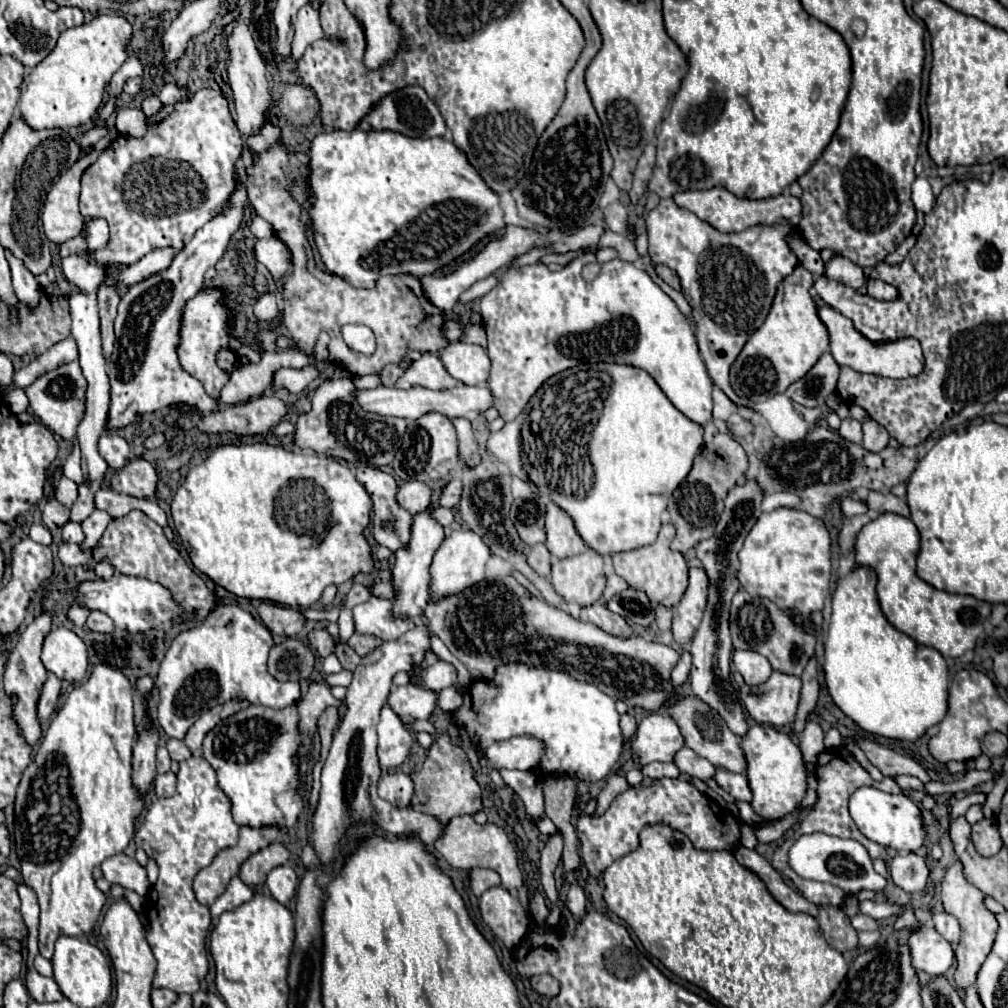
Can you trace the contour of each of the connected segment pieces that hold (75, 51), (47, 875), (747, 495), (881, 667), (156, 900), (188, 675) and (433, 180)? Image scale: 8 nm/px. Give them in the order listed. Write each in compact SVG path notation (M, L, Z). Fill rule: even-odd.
M96 16L60 34L54 50L22 82L20 112L36 130L80 126L94 118L102 104L108 78L128 60L132 24L124 16Z
M98 664L92 670L90 678L70 692L66 704L50 722L50 728L42 738L34 762L30 768L26 768L24 778L18 786L14 806L16 852L20 858L24 884L36 892L42 910L40 954L46 960L52 960L56 938L78 938L94 930L94 924L98 922L106 904L106 894L96 888L92 870L106 858L124 852L124 848L134 838L136 820L144 810L144 796L140 796L132 784L134 740L134 686L120 670Z
M746 480L744 484L736 484L724 500L726 508L714 528L714 536L708 540L702 540L696 546L696 556L700 558L708 574L710 590L708 590L708 606L706 606L702 624L698 626L694 640L692 640L692 648L690 648L692 664L694 664L690 670L690 684L692 684L692 692L700 700L716 708L720 716L726 720L726 724L730 726L730 730L742 736L748 732L748 724L744 718L744 710L738 702L736 688L730 680L732 640L730 640L730 630L728 630L728 610L730 610L730 600L734 592L740 588L740 582L736 578L738 550L742 548L746 534L750 532L750 528L756 524L756 520L762 514L762 500L764 500L764 492L756 480Z
M856 568L838 580L832 596L832 618L824 642L826 686L836 706L852 718L862 730L894 738L918 740L924 732L946 716L948 708L948 666L942 654L930 646L914 642L904 632L898 632L882 614L876 598L876 574L872 568Z
M192 756L188 760L182 760L180 772L178 772L176 794L172 798L158 798L146 808L144 822L140 822L134 840L138 846L146 850L148 856L156 858L158 868L160 868L158 880L148 890L146 902L144 902L146 918L150 922L146 940L158 962L152 986L170 988L176 994L184 994L184 992L194 994L200 990L200 980L206 978L208 968L210 968L208 952L206 952L206 936L210 932L212 922L210 922L210 910L196 900L192 884L194 884L196 874L204 870L206 866L210 866L212 860L218 856L218 852L238 844L238 832L240 832L240 826L232 818L232 802L218 786L214 768L202 756Z
M218 606L202 626L174 638L158 672L158 724L176 740L184 740L190 726L204 710L226 702L226 696L258 696L258 704L284 708L300 698L298 682L278 682L266 670L266 658L274 646L272 634L240 606Z
M364 130L322 132L310 144L308 170L310 170L310 178L308 178L308 188L310 188L308 218L310 218L310 226L314 228L314 234L316 234L314 240L316 240L316 246L318 246L318 252L320 252L320 260L330 274L340 276L348 284L358 286L358 288L372 288L374 282L380 276L386 276L386 274L406 272L406 274L412 274L412 276L418 276L418 278L424 276L424 274L432 274L434 270L450 264L460 254L468 252L486 234L492 234L492 232L498 232L500 228L504 228L504 218L502 218L502 210L500 210L500 204L498 204L498 194L490 192L490 188L486 188L486 182L478 176L478 172L474 172L474 168L470 166L466 156L462 156L462 152L458 152L458 148L452 142L446 142L444 138L422 140L422 138L408 138L408 136L402 136L398 132L374 132L374 130L372 132L364 132Z

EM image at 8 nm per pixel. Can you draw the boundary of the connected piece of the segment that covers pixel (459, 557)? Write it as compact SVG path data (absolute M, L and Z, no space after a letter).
M454 530L450 536L446 536L430 564L430 602L440 602L446 596L460 594L476 582L484 580L484 564L488 558L490 550L478 534L470 530Z

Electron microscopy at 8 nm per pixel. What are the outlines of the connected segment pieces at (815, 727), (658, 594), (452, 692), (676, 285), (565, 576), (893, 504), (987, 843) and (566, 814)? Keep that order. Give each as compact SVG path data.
M808 722L802 732L802 754L808 764L816 764L818 754L824 750L824 732L818 722Z
M664 524L656 542L650 546L642 546L630 552L620 552L612 556L614 562L614 570L618 576L622 576L630 588L644 592L652 604L660 604L660 606L676 606L680 602L680 598L684 596L686 588L688 588L688 568L686 562L682 558L680 552L672 552L670 550L670 542L674 540L674 526L672 524Z
M456 686L440 690L440 692L436 692L436 696L438 696L438 704L444 712L452 712L454 708L458 708L458 704L462 704L462 692Z
M654 264L654 270L656 270L656 274L658 274L666 284L670 284L674 290L680 290L680 280L678 280L678 276L676 276L674 270L670 270L670 268L664 266L664 264Z
M594 550L552 562L552 586L566 600L592 606L604 592L604 562Z
M868 492L866 496L866 506L876 510L876 512L894 512L894 514L900 514L900 516L910 516L910 510L908 510L908 504L906 500L894 496L892 492L890 494L882 494L882 492Z
M984 818L972 826L972 842L982 856L994 856L1002 848L1002 838L994 820Z
M548 776L544 780L544 814L556 824L564 836L564 874L576 870L580 864L578 858L578 838L572 826L576 800L576 784L570 776Z

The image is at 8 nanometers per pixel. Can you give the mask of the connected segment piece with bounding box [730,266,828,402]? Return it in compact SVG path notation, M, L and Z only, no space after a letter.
M796 266L794 272L778 284L764 324L748 338L746 346L730 368L730 384L738 396L748 398L750 402L764 402L768 396L784 392L828 350L828 330L818 318L816 304L808 292L812 284L812 274L802 266Z

